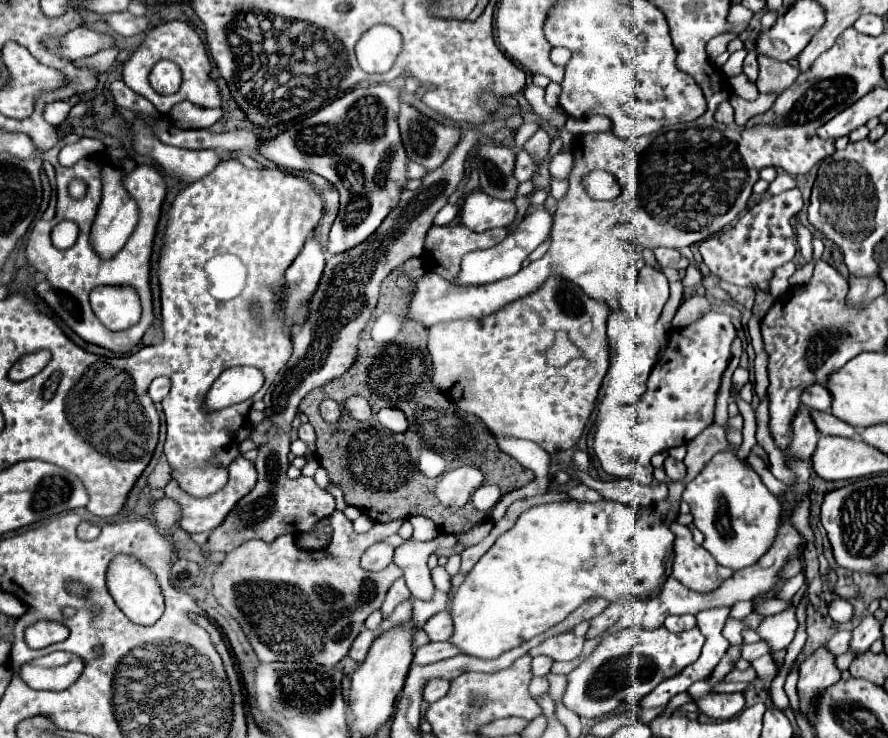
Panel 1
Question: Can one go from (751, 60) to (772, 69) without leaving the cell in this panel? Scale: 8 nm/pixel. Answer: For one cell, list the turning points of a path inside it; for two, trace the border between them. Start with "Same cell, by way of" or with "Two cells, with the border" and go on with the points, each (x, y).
Two cells, with the border (755, 82), (758, 79), (760, 73), (760, 65), (758, 62), (757, 55)

